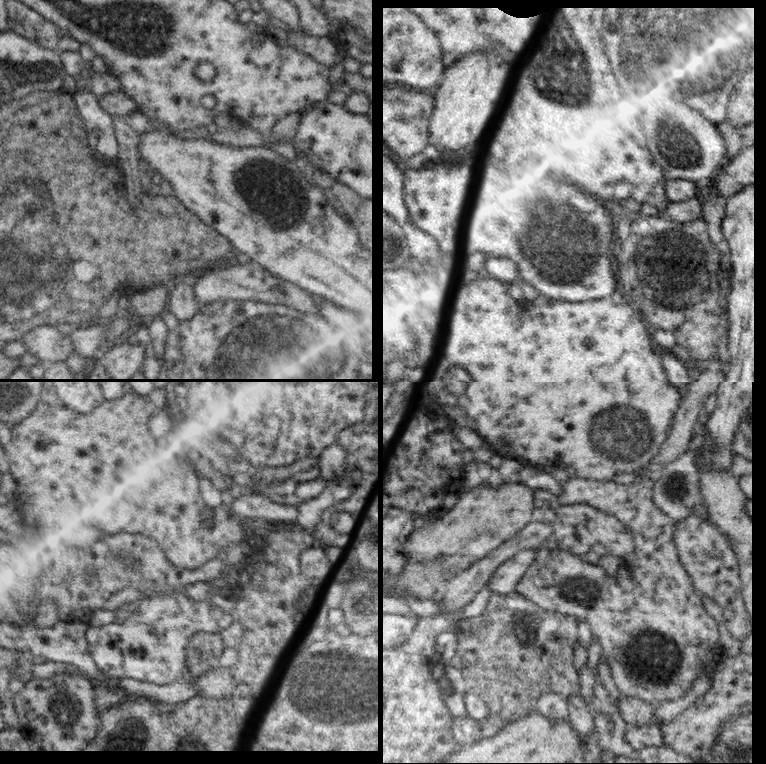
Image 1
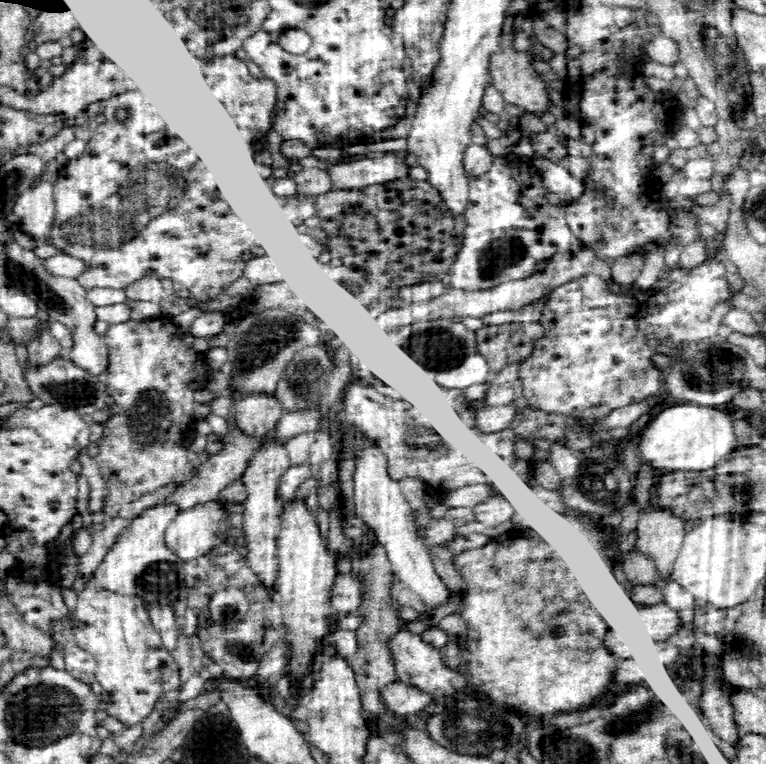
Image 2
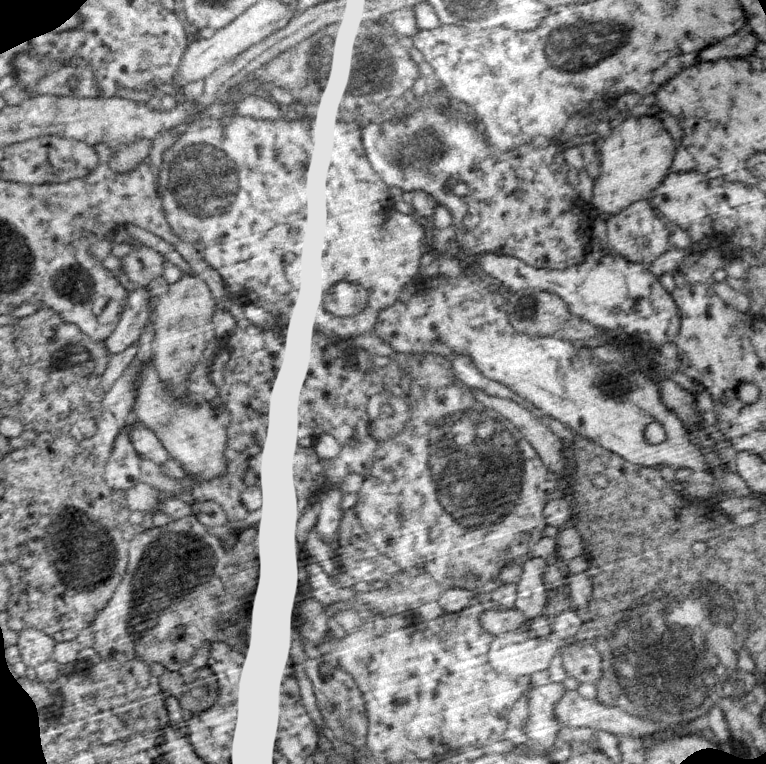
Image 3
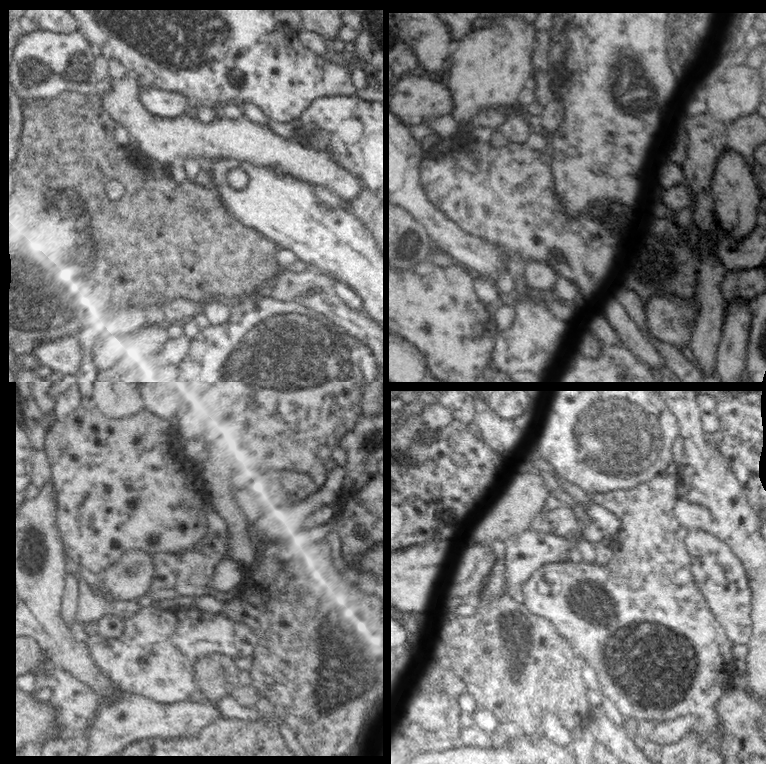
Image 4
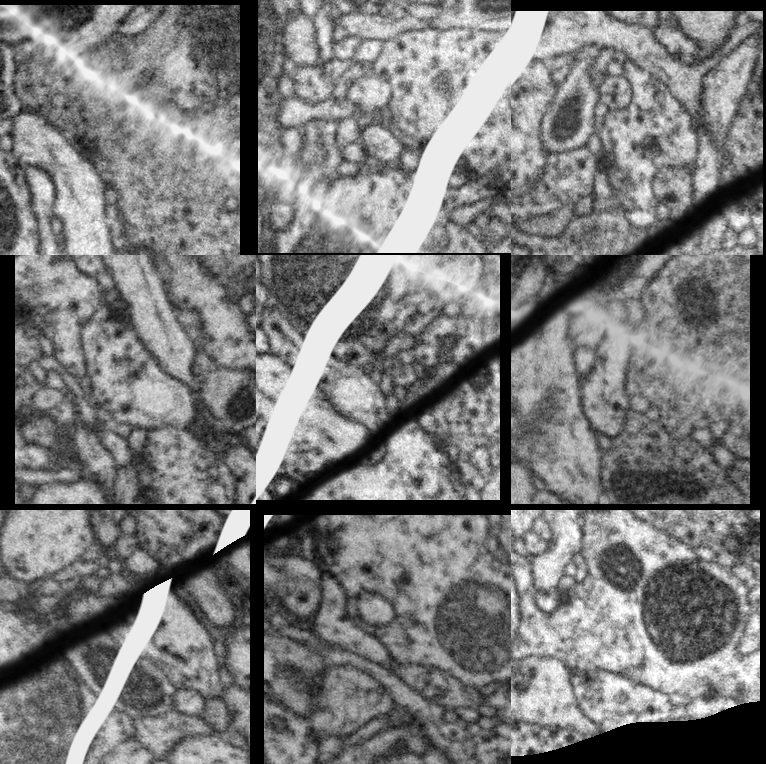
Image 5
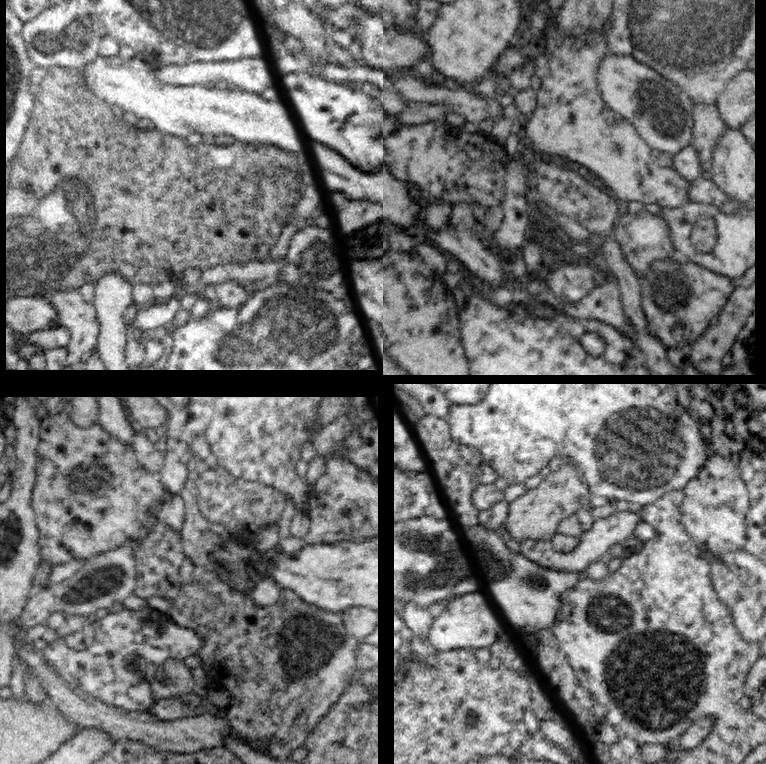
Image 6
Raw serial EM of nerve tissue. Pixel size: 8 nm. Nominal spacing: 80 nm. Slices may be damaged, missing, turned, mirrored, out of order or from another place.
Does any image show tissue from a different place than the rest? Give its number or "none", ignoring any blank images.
2

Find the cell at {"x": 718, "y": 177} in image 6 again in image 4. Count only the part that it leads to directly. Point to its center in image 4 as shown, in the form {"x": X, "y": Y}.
{"x": 738, "y": 197}

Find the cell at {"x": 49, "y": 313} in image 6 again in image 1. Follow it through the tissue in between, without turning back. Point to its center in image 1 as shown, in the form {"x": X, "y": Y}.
{"x": 46, "y": 343}

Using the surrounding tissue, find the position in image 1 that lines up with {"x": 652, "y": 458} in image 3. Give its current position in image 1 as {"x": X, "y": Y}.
{"x": 191, "y": 191}

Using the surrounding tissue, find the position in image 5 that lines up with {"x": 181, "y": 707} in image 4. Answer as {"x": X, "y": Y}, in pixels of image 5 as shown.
{"x": 702, "y": 151}

